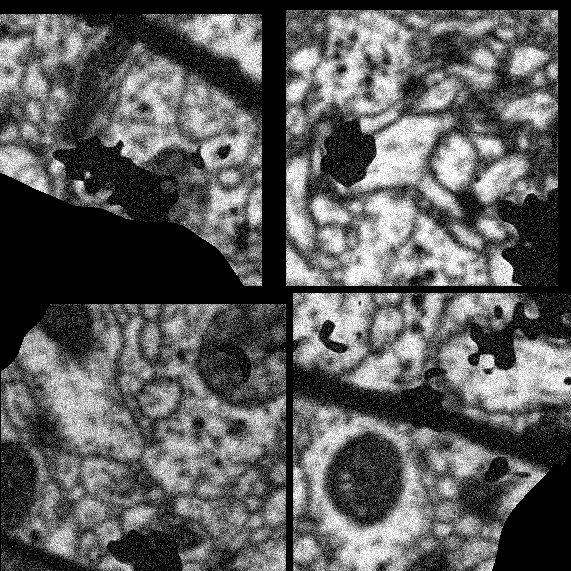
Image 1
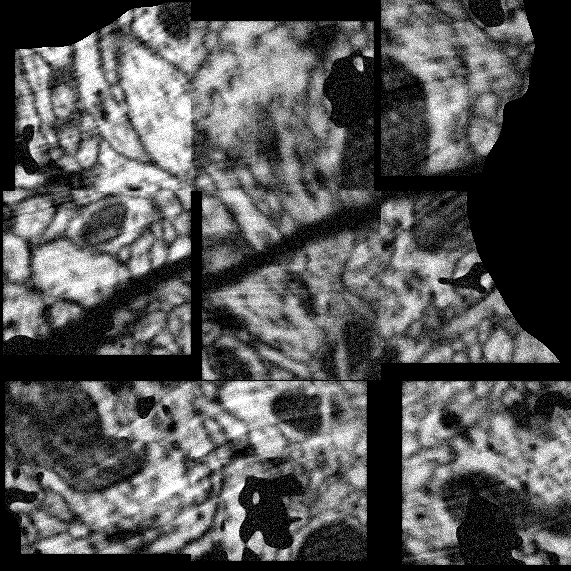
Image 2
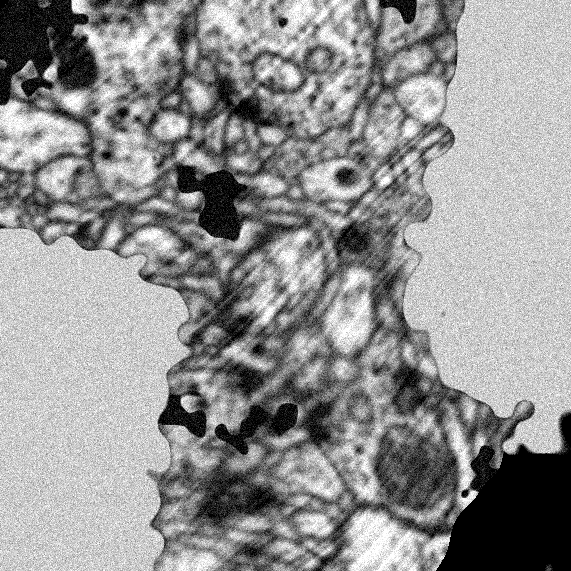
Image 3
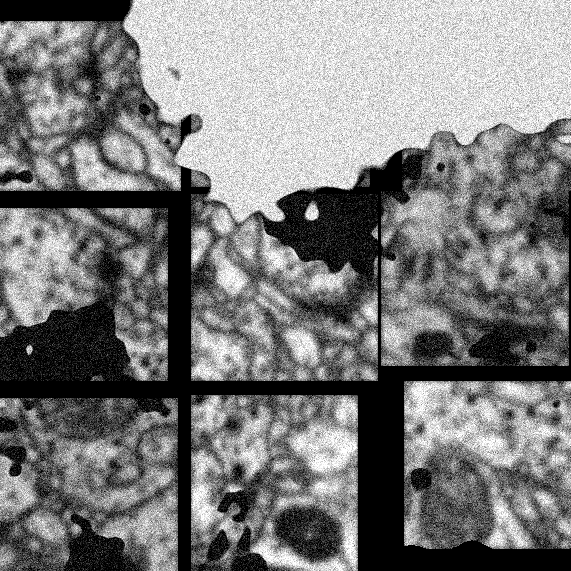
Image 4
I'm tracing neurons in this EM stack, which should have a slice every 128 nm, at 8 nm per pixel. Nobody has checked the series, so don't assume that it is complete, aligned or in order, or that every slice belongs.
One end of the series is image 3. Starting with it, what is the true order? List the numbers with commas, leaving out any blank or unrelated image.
3, 4, 1, 2

